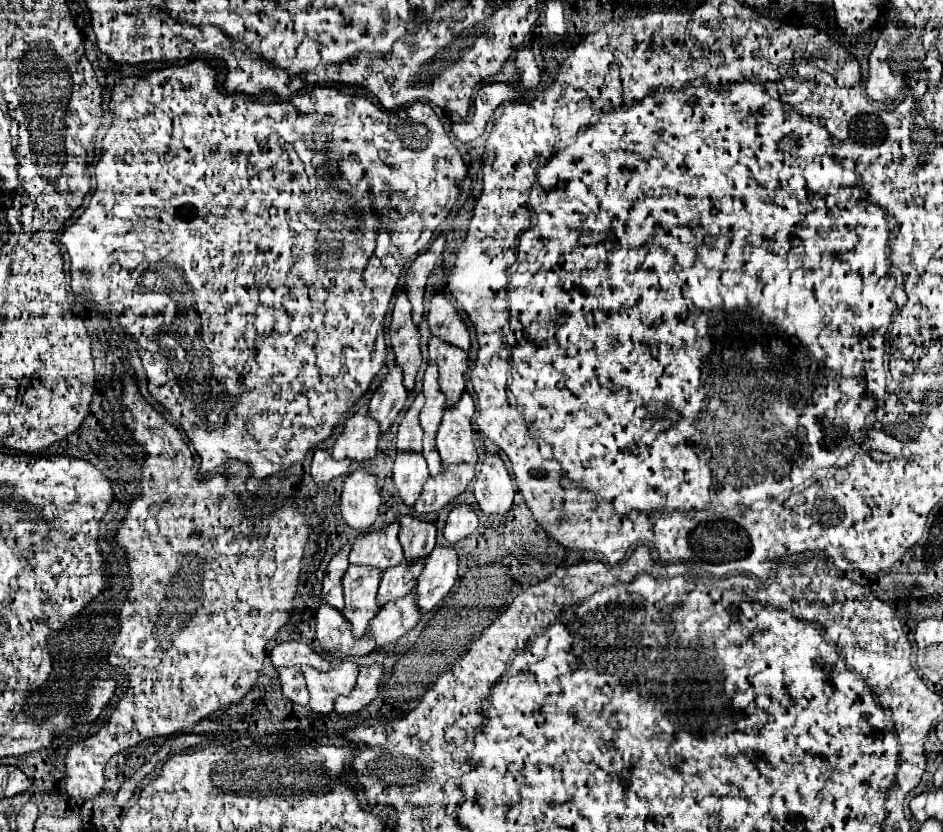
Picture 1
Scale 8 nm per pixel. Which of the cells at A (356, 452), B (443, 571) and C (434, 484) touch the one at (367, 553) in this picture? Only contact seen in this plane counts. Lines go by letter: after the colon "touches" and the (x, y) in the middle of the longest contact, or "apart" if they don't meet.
A: apart
B: apart
C: apart

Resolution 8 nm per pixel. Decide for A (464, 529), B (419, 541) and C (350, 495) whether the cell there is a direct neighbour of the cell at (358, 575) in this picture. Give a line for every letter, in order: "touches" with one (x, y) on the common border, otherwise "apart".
A: apart
B: apart
C: apart

